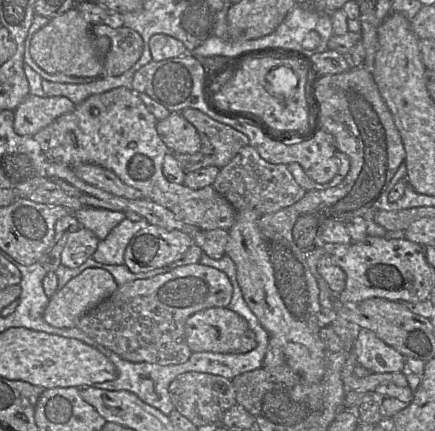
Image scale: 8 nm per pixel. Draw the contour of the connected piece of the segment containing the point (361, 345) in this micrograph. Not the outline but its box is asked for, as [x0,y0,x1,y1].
[355,329,405,373]

